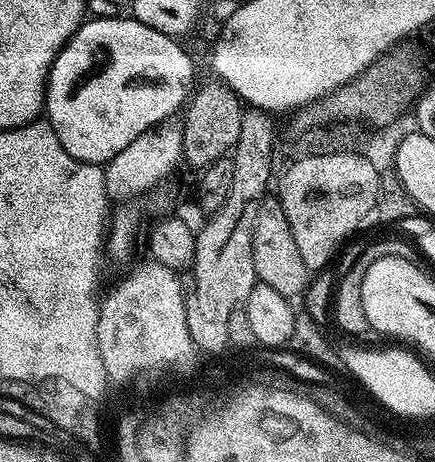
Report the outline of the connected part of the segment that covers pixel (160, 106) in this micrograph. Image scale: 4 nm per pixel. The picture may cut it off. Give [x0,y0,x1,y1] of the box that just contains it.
[44,19,193,166]

